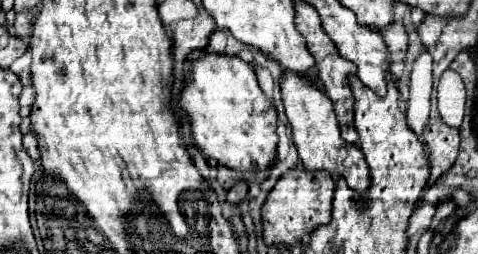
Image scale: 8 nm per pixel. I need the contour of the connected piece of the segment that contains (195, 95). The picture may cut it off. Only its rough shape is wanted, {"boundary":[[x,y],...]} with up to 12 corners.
{"boundary":[[239,56],[191,60],[181,110],[197,148],[265,170],[277,112]]}

